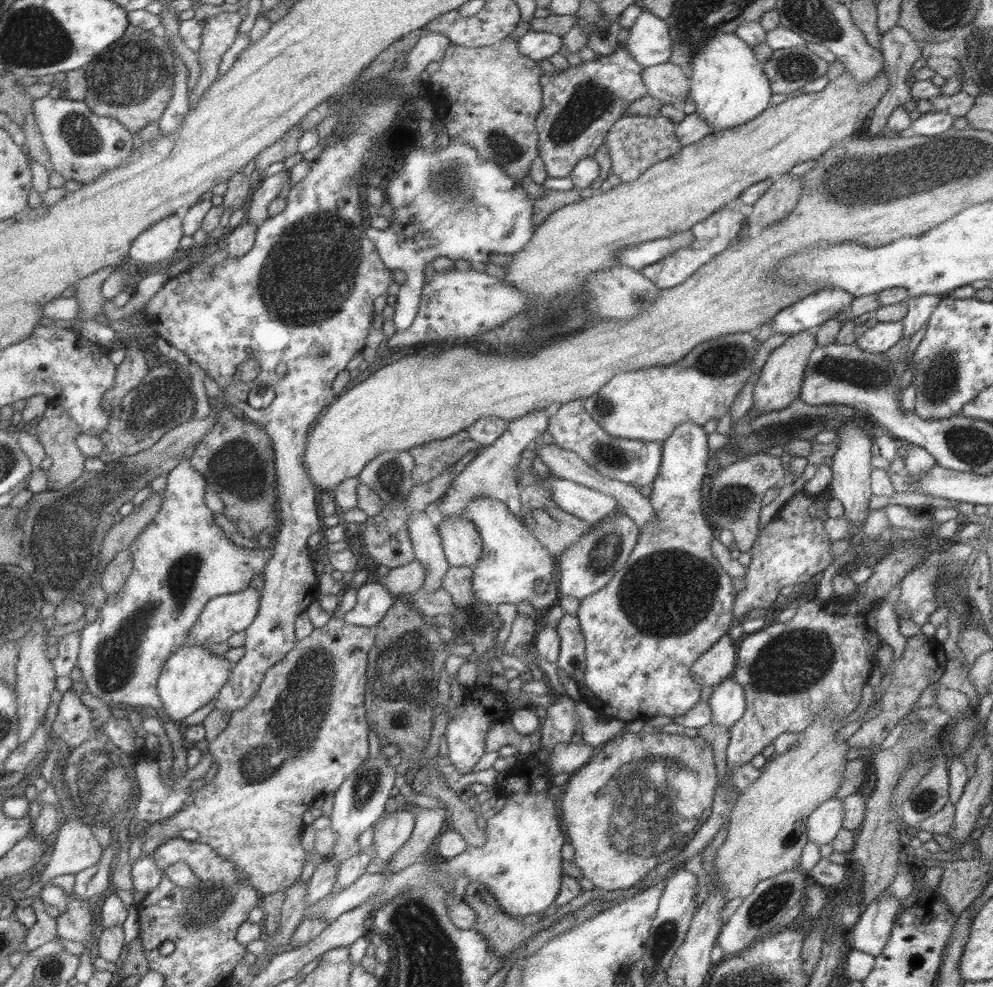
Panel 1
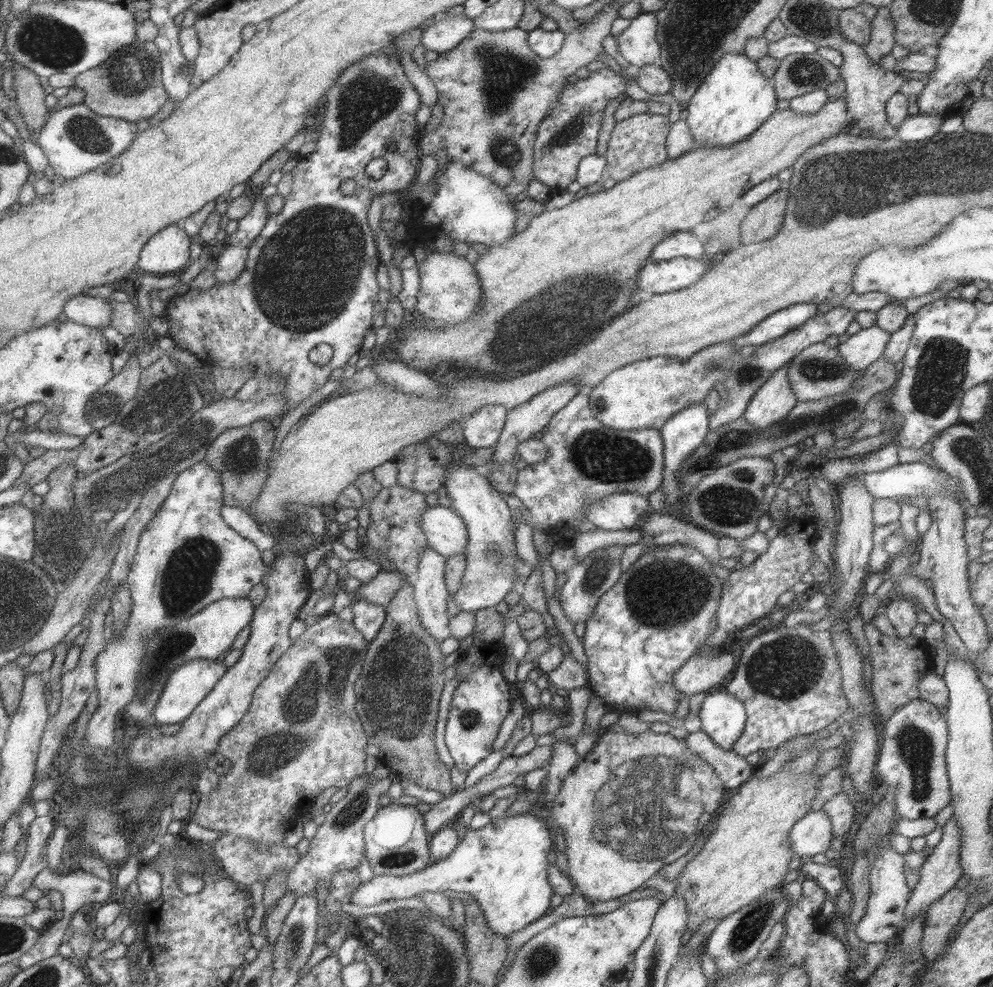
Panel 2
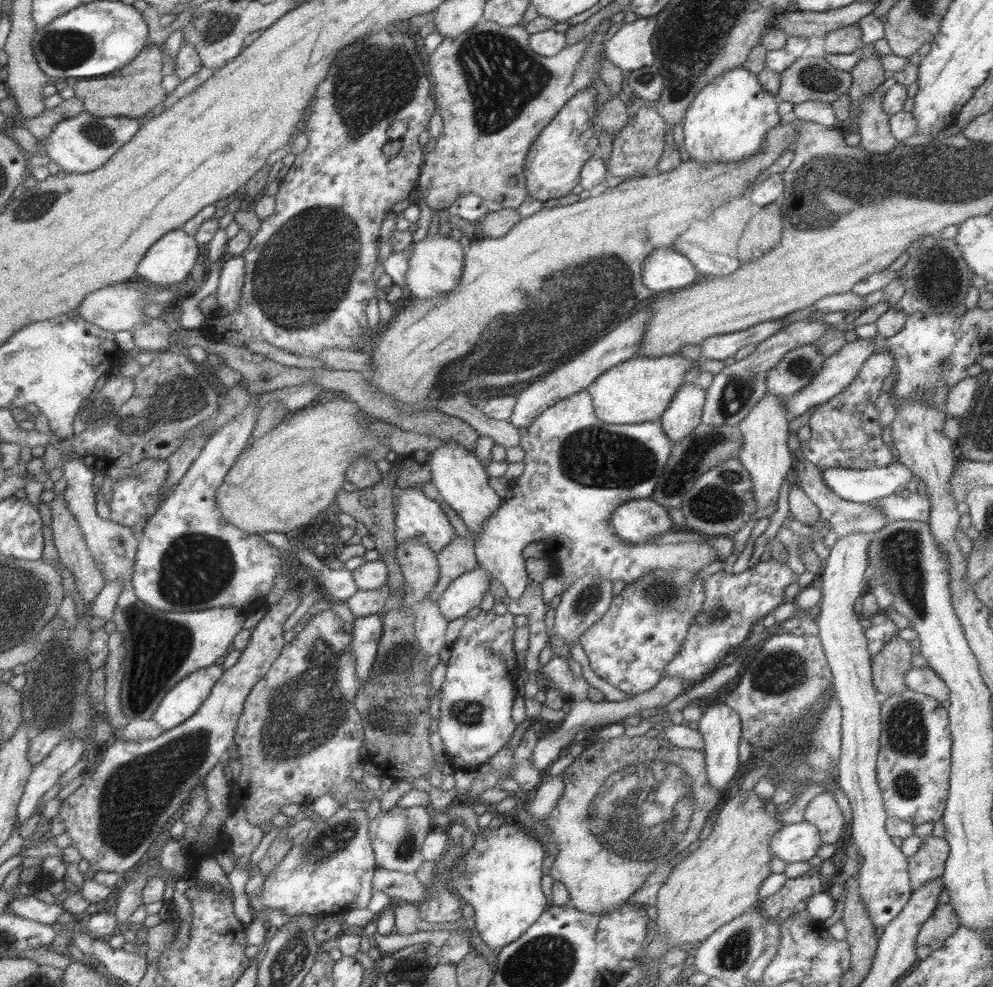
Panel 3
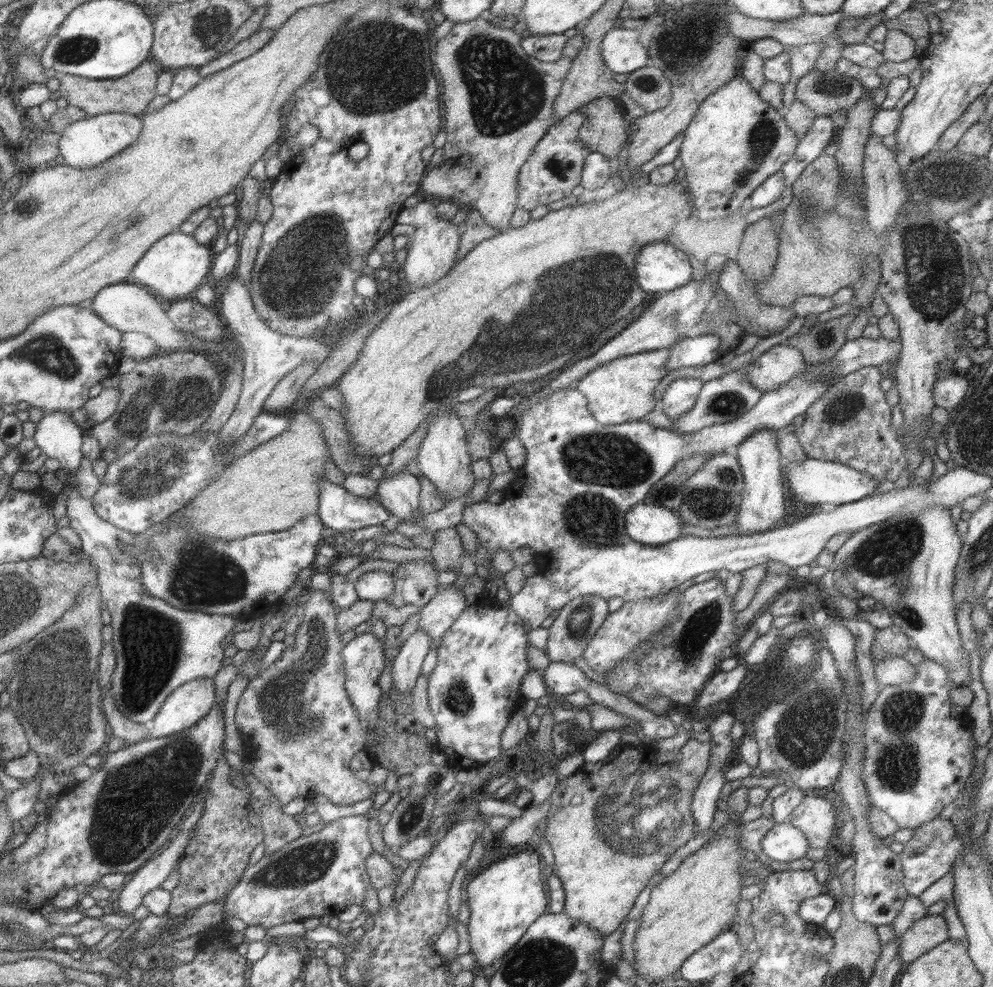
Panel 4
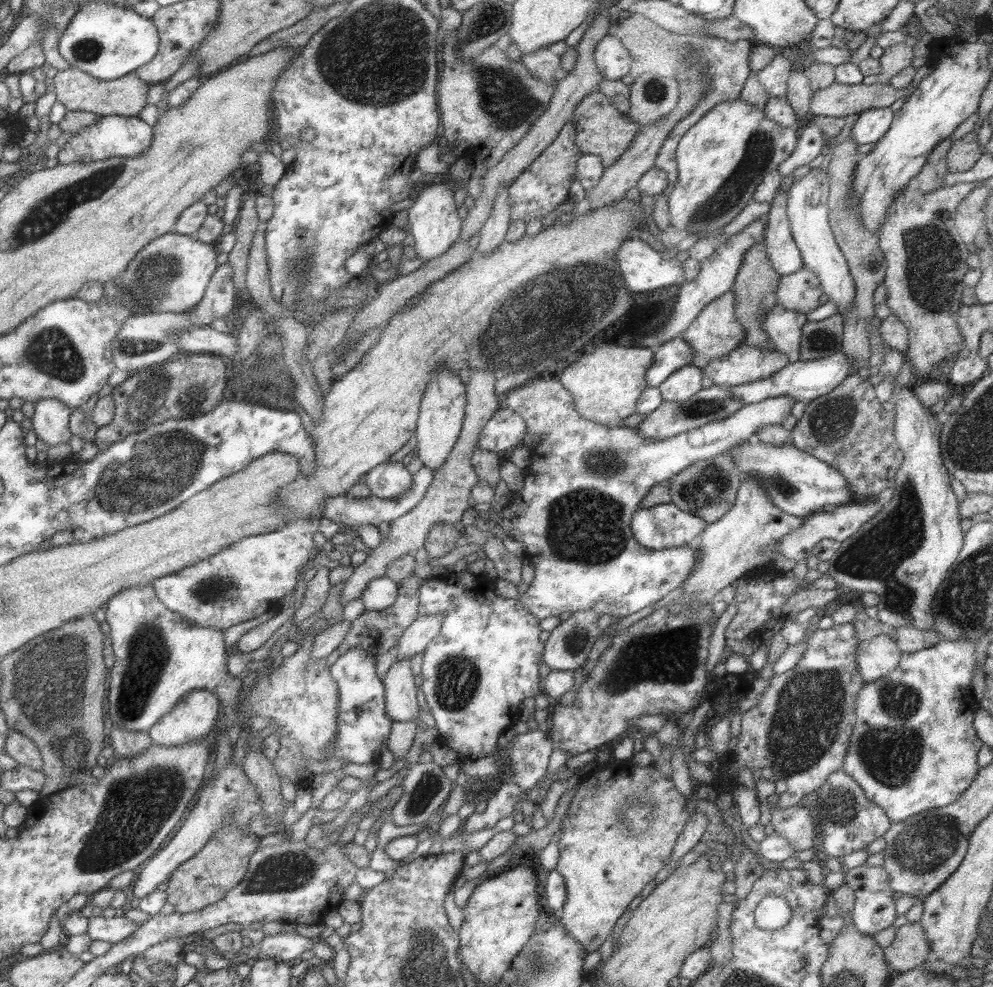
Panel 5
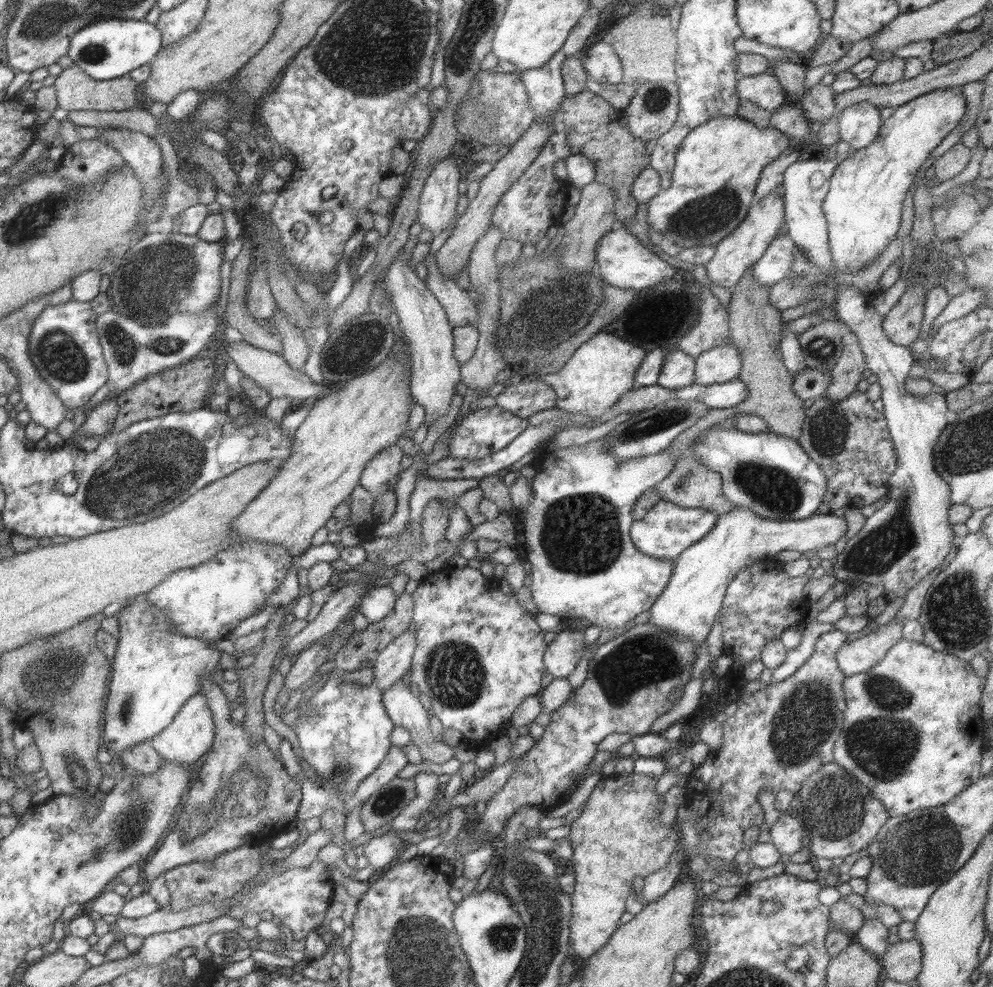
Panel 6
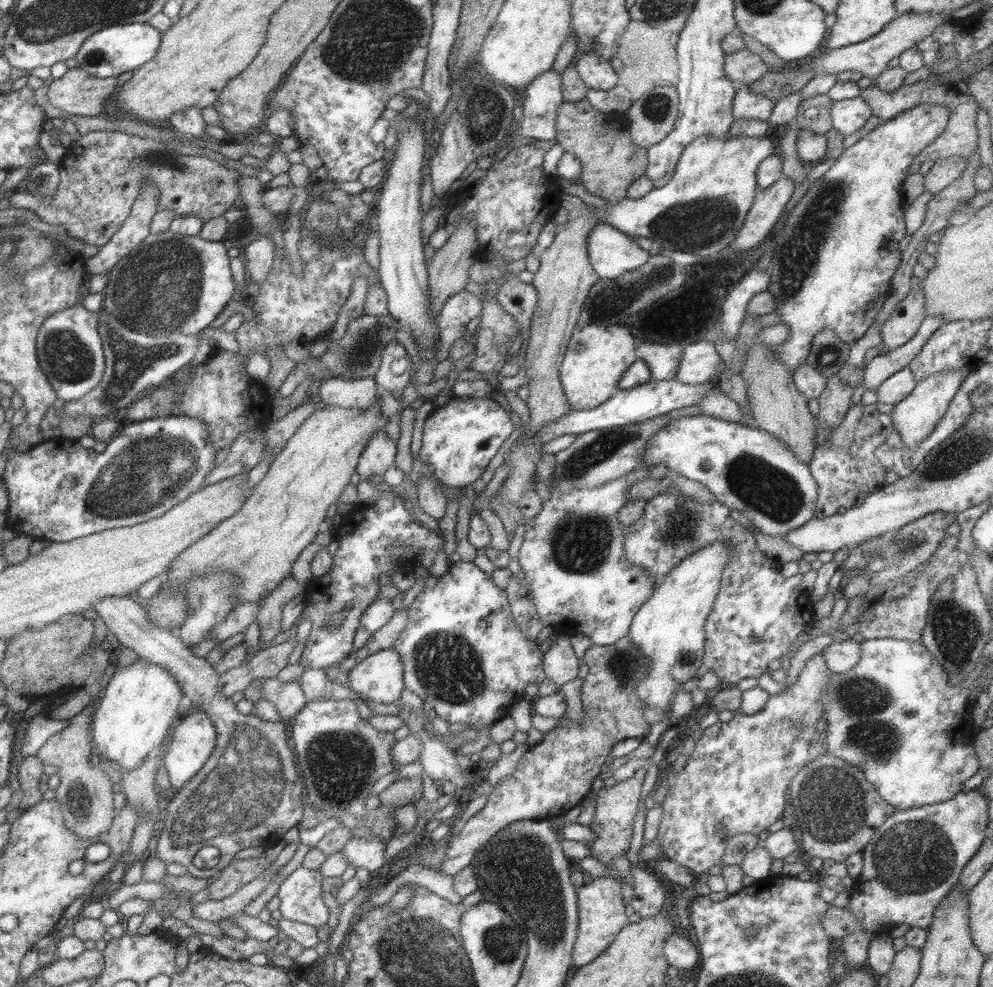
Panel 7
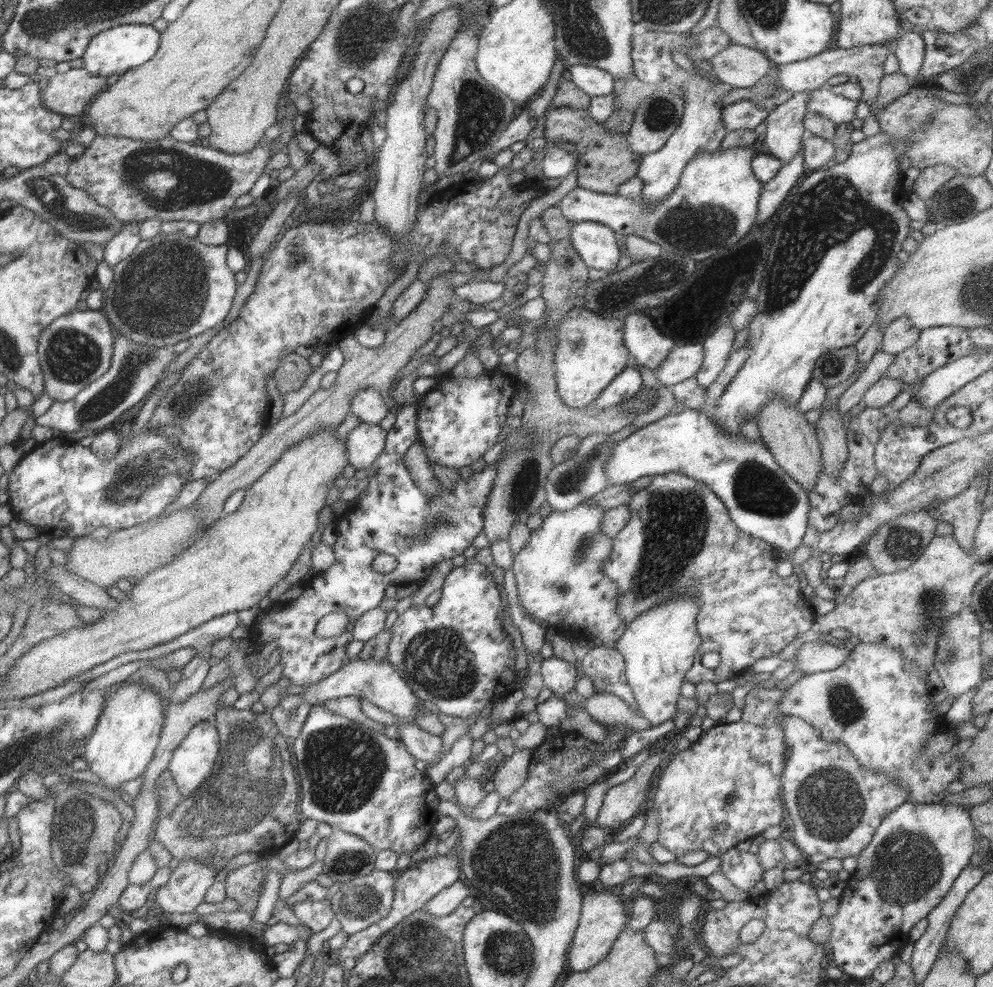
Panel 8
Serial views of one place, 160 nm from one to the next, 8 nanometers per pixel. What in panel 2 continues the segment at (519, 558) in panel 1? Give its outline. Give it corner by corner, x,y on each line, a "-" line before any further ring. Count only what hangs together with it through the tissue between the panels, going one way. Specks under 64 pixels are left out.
457,463
457,465
446,468
443,487
451,499
450,508
463,520
467,534
467,544
464,550
465,570
459,588
455,591
455,594
451,594
451,597
453,597
455,604
461,611
473,612
481,608
495,607
501,600
504,600
508,592
514,590
516,581
514,562
518,558
518,554
516,553
514,536
511,534
511,531
513,531
513,528
511,528
511,514
513,514
513,511
509,510
507,503
501,498
500,492
489,484
487,477
476,473
475,469
469,467
469,465

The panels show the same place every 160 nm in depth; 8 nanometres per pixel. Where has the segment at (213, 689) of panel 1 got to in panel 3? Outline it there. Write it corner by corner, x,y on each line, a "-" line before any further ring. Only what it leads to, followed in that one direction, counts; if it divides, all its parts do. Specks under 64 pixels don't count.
221,665
192,670
175,683
160,700
151,715
151,720
163,731
181,724
189,718
207,698
211,686
221,676

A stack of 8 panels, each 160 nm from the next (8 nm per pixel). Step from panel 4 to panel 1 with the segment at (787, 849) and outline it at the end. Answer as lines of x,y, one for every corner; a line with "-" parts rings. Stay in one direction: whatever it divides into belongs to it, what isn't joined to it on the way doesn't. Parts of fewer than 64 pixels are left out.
830,798
822,802
807,817
807,838
820,846
831,842
837,830
842,827
843,801
838,798

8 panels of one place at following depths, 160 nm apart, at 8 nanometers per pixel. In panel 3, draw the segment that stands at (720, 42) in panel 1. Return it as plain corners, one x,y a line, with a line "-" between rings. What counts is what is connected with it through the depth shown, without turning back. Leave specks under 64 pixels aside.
735,67
721,71
715,78
708,82
688,104
683,117
682,132
684,134
683,150
688,152
689,160
698,163
737,161
750,157
765,138
766,132
771,127
782,122
784,117
777,113
778,101
770,92
759,84
756,74
745,67

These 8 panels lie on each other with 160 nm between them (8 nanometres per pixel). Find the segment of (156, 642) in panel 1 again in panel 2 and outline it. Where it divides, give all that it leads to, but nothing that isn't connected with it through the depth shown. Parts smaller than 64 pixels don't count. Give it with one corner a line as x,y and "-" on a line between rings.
203,460
189,469
176,473
168,495
162,500
151,521
138,538
134,558
129,565
126,583
130,588
132,605
126,618
126,626
118,635
107,633
103,650
95,656
94,683
98,698
97,710
91,715
84,732
82,743
88,747
111,748
114,721
134,697
137,686
137,673
143,659
144,638
150,638
162,628
169,628
193,616
210,602
220,598
245,598
254,584
261,580
263,569
261,551
253,541
239,536
231,530
219,515
223,506
222,486
218,474

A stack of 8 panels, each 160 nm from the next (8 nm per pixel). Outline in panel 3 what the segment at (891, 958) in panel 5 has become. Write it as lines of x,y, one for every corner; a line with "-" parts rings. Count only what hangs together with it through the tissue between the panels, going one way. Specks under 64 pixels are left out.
936,904
933,913
919,927
915,938
915,952
918,960
923,960
929,953
939,948
959,927
957,914
951,904

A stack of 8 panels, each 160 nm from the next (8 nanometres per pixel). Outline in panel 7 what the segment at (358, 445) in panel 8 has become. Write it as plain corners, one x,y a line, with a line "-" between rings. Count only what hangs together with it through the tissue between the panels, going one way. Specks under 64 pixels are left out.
384,430
373,433
363,453
359,455
356,472
361,479
369,476
382,476
387,467
392,466
396,454
396,442
387,438

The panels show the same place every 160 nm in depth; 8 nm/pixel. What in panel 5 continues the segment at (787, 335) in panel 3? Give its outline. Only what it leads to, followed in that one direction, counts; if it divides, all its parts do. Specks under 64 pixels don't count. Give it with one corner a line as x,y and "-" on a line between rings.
712,385
705,390
699,390
691,398
682,402
661,402
656,410
643,416
643,421
637,425
636,429
641,438
647,438
653,442
663,442
665,438
671,438
675,434
681,434
687,432
686,430
703,427
709,422
735,415
741,406
741,402
735,400
733,393
729,392
729,387
719,388
719,386

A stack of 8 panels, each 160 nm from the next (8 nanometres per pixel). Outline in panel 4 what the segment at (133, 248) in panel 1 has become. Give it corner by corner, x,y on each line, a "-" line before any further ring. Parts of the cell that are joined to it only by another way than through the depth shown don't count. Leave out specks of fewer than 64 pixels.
175,230
156,240
136,262
128,281
145,287
160,300
193,297
213,259
210,245
199,244
190,234

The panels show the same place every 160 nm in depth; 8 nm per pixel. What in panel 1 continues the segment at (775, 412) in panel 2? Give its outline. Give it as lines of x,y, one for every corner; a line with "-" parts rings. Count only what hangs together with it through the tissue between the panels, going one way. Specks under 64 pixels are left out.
813,329
788,335
775,350
772,350
765,359
757,383
754,385
752,407
759,408
762,413
766,413
785,408
793,400
798,399
806,362
815,347
816,336
815,329

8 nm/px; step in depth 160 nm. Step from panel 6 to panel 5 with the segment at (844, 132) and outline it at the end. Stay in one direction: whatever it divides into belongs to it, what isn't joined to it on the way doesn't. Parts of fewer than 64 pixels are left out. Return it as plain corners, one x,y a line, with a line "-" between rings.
889,107
863,110
855,119
850,134
859,145
875,143
887,132
893,115
894,112

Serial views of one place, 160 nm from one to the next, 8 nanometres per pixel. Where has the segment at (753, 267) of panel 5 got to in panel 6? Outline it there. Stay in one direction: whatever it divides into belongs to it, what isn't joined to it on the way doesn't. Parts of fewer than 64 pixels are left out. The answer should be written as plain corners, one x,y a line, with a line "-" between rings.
747,267
743,276
730,290
728,303
728,329
730,344
740,350
741,369
737,378
747,388
747,398
735,408
742,414
755,414
767,424
768,432
797,441
805,420
803,401
791,393
793,376
785,369
780,355
782,321
780,310
768,300
769,285
759,284
752,277
752,268

